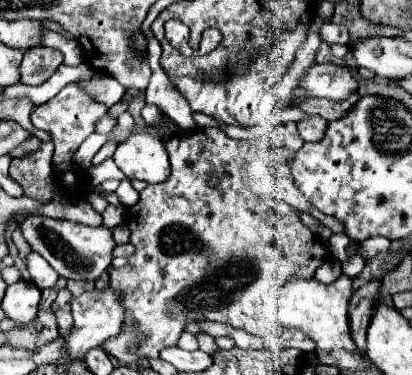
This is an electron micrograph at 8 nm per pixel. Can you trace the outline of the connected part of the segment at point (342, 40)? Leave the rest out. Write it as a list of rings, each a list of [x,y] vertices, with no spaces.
[[[326,22],[320,26],[320,40],[326,44],[348,44],[350,42],[350,32],[344,24],[334,24],[334,22]]]

